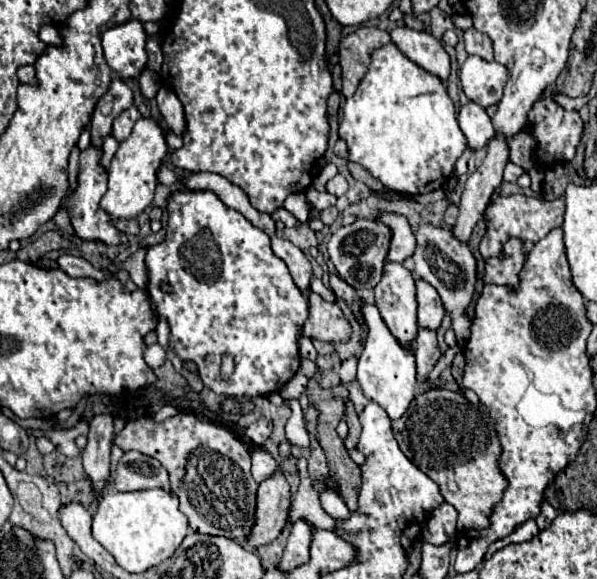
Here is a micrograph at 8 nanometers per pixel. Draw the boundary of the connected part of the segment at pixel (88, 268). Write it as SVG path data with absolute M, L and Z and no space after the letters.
M63 254L63 256L57 260L57 264L59 264L59 268L61 268L63 272L67 272L67 274L73 276L73 278L83 278L83 276L87 276L87 278L103 280L103 278L111 278L111 276L113 276L113 272L103 270L103 268L95 268L95 266L91 266L87 260L77 258L77 256L69 256L69 254Z

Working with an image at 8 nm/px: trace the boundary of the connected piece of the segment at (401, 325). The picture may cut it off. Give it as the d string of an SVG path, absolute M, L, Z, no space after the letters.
M385 262L383 278L375 286L375 306L393 336L403 346L411 346L417 336L417 302L415 282L403 264Z

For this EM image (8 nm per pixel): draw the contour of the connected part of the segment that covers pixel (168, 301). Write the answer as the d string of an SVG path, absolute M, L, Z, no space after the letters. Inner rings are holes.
M175 190L171 192L169 196L169 202L167 202L167 214L169 214L169 220L167 220L167 236L161 244L157 246L151 246L147 250L147 256L145 256L145 266L149 270L149 298L155 306L155 312L165 318L169 322L169 328L171 328L171 336L169 336L169 344L171 348L177 352L179 358L185 358L185 360L193 360L197 364L197 370L199 370L199 376L203 380L203 384L207 388L211 388L215 394L221 394L221 396L235 396L235 398L241 398L241 396L259 396L259 394L271 394L271 392L277 392L283 384L287 384L291 380L291 376L297 372L299 368L299 350L297 350L297 338L299 338L299 330L301 330L301 324L307 320L307 298L301 294L301 290L295 286L287 266L283 260L279 260L273 250L271 250L271 240L269 236L259 230L257 226L253 226L241 212L225 206L221 202L221 198L213 192L207 192L207 190ZM155 278L163 278L173 290L171 292L165 292L161 290L159 284L155 284ZM223 354L231 354L233 360L235 360L235 370L233 374L223 380L221 378L221 356Z

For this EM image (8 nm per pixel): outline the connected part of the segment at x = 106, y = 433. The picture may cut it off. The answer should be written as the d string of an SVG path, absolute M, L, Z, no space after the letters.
M95 416L89 426L87 446L83 450L83 468L95 492L101 492L109 480L109 452L113 442L113 418Z

